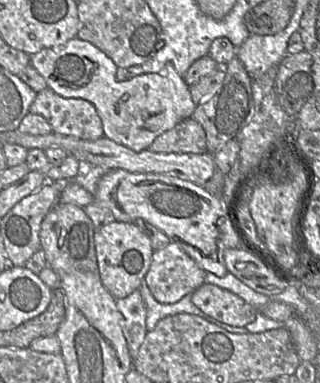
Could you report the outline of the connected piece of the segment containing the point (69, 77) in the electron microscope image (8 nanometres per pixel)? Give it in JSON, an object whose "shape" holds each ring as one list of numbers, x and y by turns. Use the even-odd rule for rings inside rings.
{"shape":[[77,37,60,47,42,49,29,57,30,64,44,77,47,88,64,98,81,98,92,103,102,121,104,136,135,152,148,149,156,137,172,129,180,121,191,117,196,107,189,86,183,76,175,70,146,73,127,81,118,81,116,79,118,67,113,60,90,42]]}

